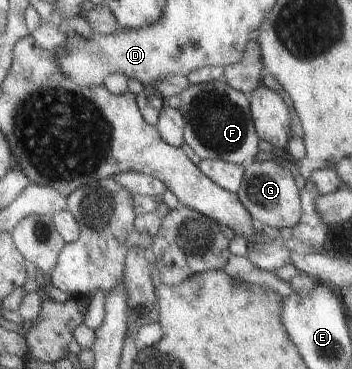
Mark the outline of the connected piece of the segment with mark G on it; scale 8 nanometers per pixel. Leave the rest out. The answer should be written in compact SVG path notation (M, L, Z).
M274 161L247 163L244 178L236 192L248 214L258 224L272 228L292 228L302 216L301 196L296 187L293 168L281 167Z

